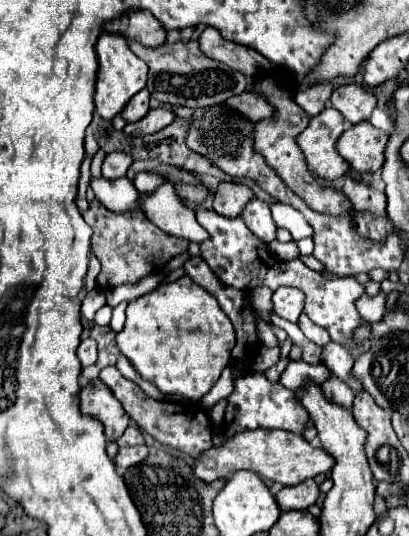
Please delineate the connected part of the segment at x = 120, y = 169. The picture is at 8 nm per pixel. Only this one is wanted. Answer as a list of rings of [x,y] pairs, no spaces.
[[[107,153],[105,155],[105,161],[103,161],[103,167],[101,167],[101,173],[105,179],[117,179],[117,177],[123,177],[131,165],[131,155],[127,153]]]

